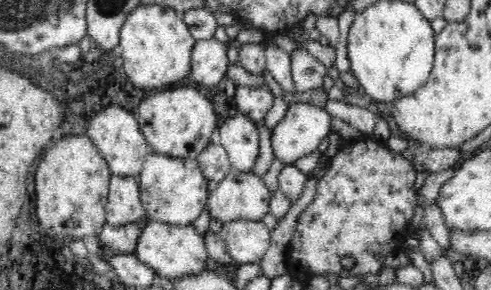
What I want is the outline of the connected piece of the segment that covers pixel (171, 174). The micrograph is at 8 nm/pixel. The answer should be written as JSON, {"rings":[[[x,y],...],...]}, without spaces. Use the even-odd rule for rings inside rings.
{"rings":[[[152,153],[138,177],[140,198],[148,220],[170,225],[197,225],[204,217],[211,183],[202,175],[196,159],[178,159]]]}

